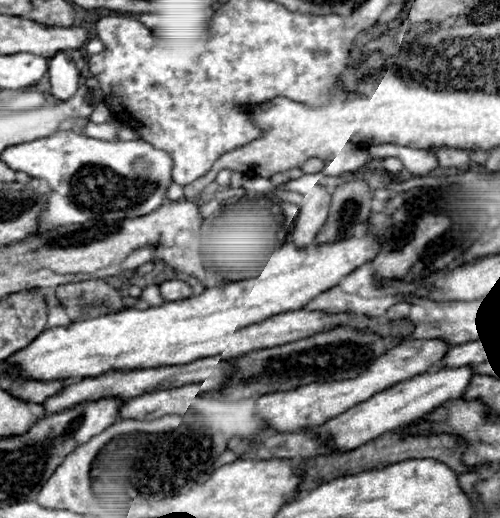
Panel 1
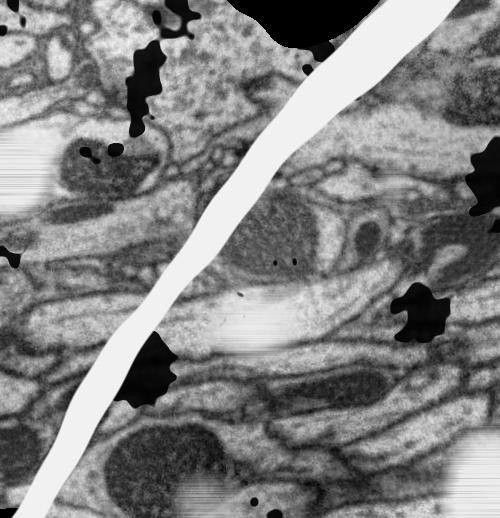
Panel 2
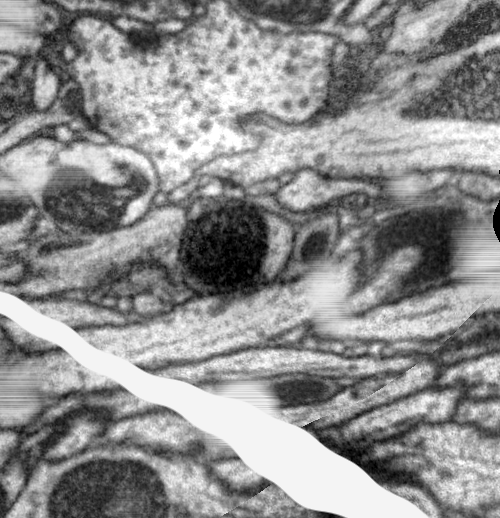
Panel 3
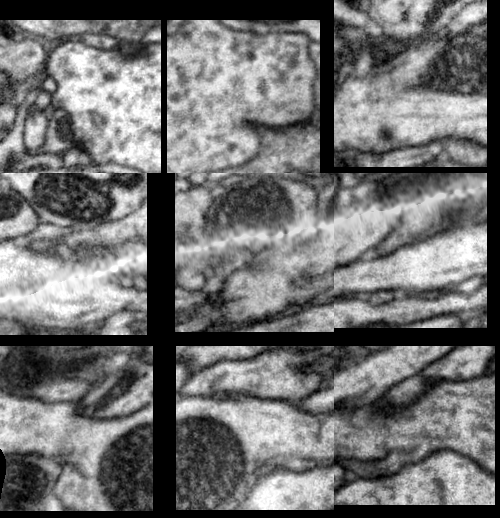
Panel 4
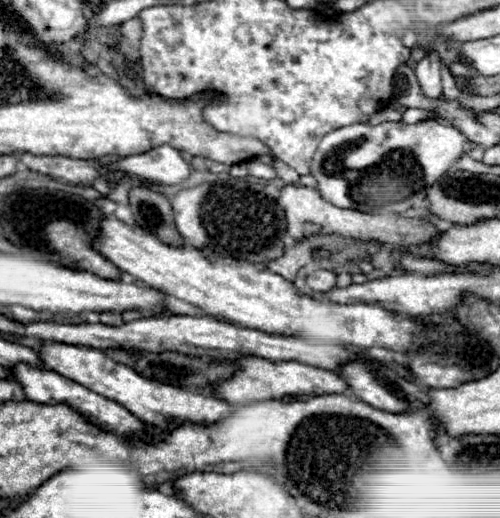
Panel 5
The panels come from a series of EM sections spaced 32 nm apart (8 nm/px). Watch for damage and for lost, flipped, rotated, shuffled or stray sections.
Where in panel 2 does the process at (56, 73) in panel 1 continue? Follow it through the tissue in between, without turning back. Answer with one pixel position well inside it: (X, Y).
(59, 57)

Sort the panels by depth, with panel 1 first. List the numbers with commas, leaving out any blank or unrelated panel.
1, 2, 3, 5, 4

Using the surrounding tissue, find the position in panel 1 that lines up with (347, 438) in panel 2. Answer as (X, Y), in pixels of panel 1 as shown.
(335, 412)

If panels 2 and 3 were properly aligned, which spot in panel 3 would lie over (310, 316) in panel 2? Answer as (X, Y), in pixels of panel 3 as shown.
(248, 326)

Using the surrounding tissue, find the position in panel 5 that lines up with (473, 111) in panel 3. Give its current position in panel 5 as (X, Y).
(5, 99)

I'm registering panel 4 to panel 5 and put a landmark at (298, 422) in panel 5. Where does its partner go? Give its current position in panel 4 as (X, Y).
(226, 424)

